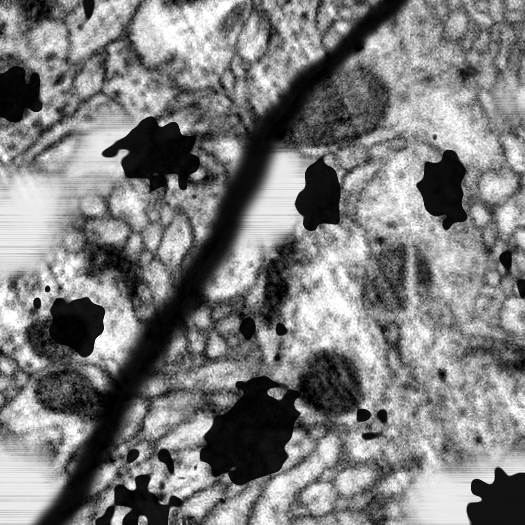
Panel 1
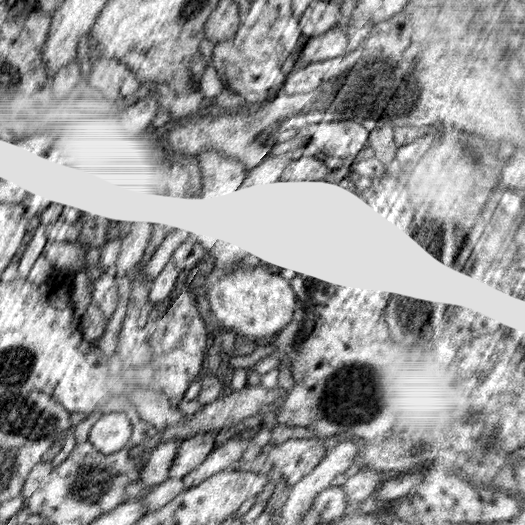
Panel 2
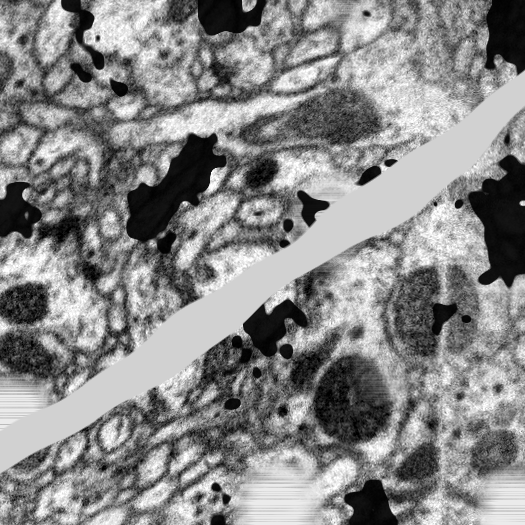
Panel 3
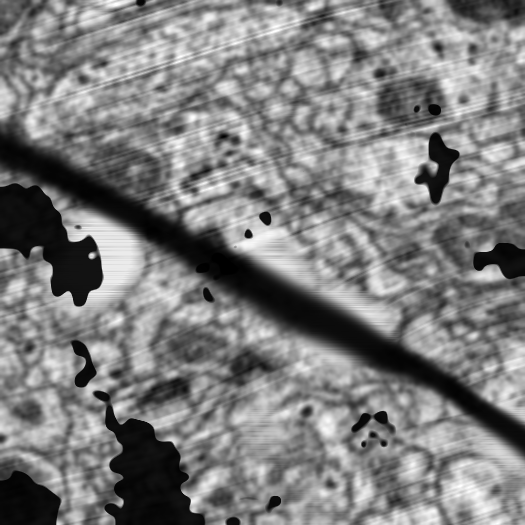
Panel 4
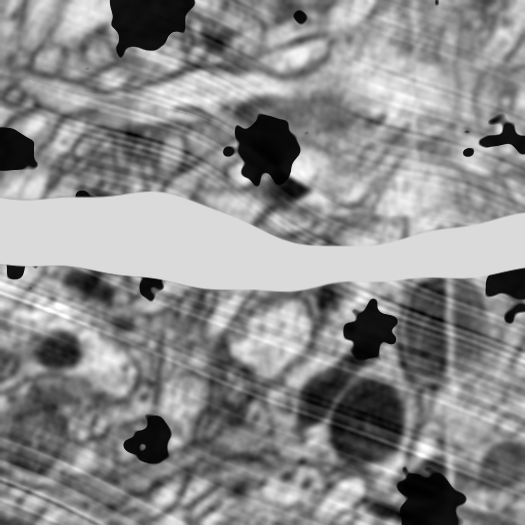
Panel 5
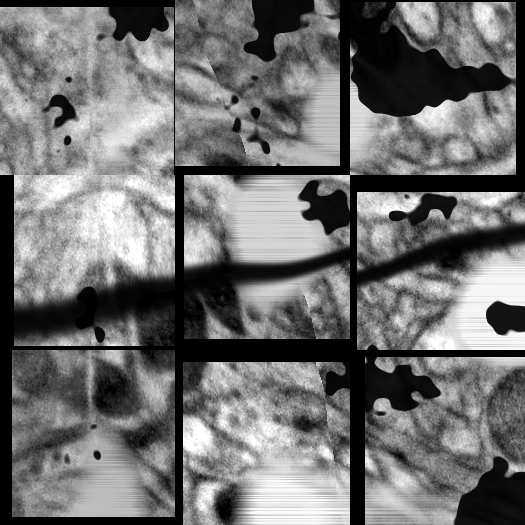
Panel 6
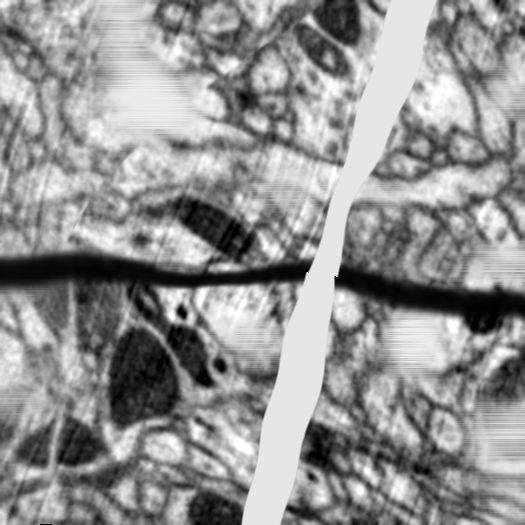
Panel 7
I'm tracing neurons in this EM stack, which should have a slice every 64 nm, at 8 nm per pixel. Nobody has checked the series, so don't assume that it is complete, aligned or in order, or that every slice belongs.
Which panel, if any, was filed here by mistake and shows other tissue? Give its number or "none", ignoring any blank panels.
4

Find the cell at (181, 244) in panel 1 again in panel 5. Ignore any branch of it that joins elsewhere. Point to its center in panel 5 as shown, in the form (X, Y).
(171, 158)

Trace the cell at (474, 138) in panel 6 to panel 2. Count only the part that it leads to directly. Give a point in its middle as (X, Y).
(77, 15)

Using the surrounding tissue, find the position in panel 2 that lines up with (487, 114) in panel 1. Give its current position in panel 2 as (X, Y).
(522, 95)

